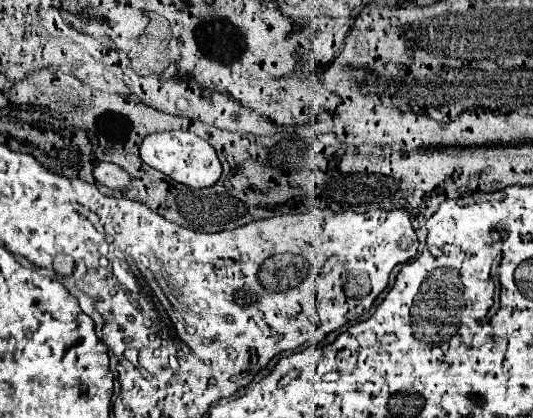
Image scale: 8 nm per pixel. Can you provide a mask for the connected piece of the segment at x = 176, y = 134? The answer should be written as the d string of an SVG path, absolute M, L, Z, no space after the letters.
M165 131L165 133L155 133L145 137L145 141L141 143L141 159L149 167L171 177L173 181L193 189L211 187L211 183L215 183L215 179L219 179L223 173L215 149L205 139L187 131Z

